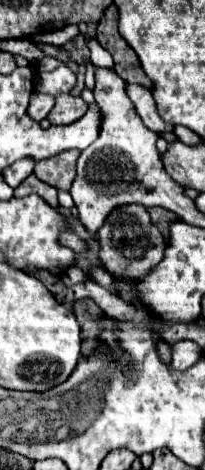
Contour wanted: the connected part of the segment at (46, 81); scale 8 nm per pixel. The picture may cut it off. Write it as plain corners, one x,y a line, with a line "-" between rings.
60,66
52,72
38,72
34,90
58,96
58,94
64,94
64,92
70,92
74,88
74,84
76,84
74,72
68,66

